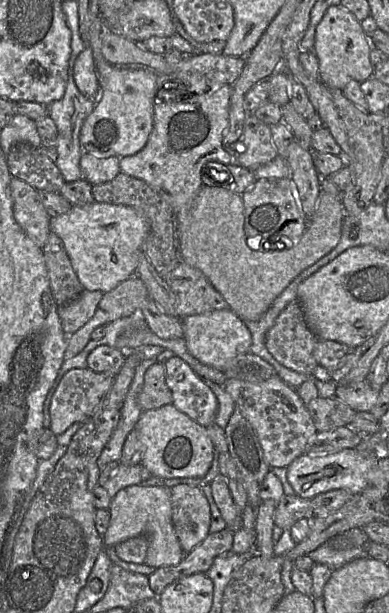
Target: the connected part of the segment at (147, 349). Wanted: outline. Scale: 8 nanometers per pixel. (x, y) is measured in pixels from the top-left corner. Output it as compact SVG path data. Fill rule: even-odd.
M141 312L133 313L130 316L123 317L120 319L117 319L113 322L108 323L105 325L106 328L106 334L103 338L100 340L90 340L88 344L85 346L85 348L78 353L76 356L66 359L63 361L61 368L59 369L58 375L56 379L54 380L43 405L43 428L49 428L51 424L50 419L50 406L52 397L58 387L59 382L61 381L62 377L71 369L76 368L88 368L87 367L87 357L93 351L95 348L101 345L105 346L111 346L115 347L117 349L120 349L122 351L135 351L139 350L140 354L142 356L142 359L156 359L157 356L163 352L164 349L169 349L172 351L175 355L180 357L182 360L184 360L193 370L194 372L200 376L203 380L210 380L214 383L217 383L219 385L225 385L227 378L225 374L222 371L219 371L211 366L205 365L201 363L199 360L197 360L194 356L190 354L188 351L185 341L182 338L175 338L175 339L162 339L158 337L155 333L153 333L150 328L148 327L148 324L146 323L145 318L141 314Z

